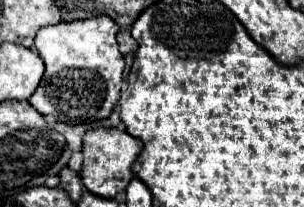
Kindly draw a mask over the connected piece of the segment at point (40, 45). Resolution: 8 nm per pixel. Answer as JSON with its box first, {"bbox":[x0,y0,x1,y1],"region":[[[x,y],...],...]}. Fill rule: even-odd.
{"bbox":[29,16,125,124],"region":[[[109,16],[41,28],[35,36],[35,48],[45,62],[45,74],[29,102],[55,122],[89,124],[105,120],[119,102],[123,88],[125,62],[117,48],[117,30],[119,26]]]}

